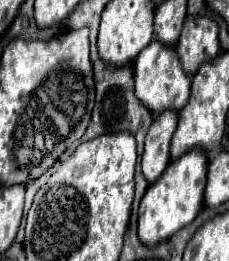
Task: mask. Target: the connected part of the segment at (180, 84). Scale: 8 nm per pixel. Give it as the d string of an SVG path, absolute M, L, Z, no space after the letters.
M152 40L134 60L134 78L136 78L136 96L152 112L174 110L180 112L190 96L192 78L182 70L182 62L174 46L166 46L158 40Z

